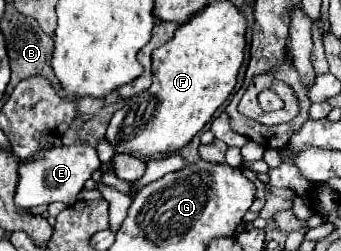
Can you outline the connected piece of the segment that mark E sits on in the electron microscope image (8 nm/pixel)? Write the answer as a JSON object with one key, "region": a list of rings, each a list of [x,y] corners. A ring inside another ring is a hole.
{"region":[[[70,144],[70,146],[54,146],[52,150],[38,152],[30,162],[20,164],[20,180],[16,188],[16,206],[34,208],[48,206],[52,202],[74,204],[78,192],[84,188],[84,182],[92,176],[96,168],[100,168],[100,158],[96,148],[88,144]]]}

